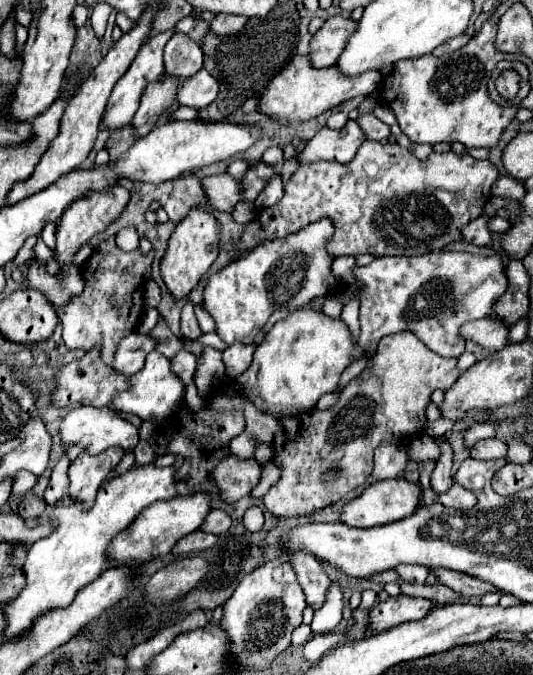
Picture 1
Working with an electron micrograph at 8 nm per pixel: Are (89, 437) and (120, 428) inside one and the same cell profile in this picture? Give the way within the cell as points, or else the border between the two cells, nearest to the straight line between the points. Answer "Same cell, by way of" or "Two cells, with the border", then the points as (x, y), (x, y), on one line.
Same cell, by way of (91, 437), (99, 428)

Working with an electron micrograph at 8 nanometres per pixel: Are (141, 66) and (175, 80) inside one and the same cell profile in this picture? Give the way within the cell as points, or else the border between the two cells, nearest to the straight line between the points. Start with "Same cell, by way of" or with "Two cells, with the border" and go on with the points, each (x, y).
Two cells, with the border (131, 125), (133, 116), (135, 115), (135, 112), (138, 110), (143, 90), (148, 86), (148, 83), (159, 81), (164, 76), (165, 72)

